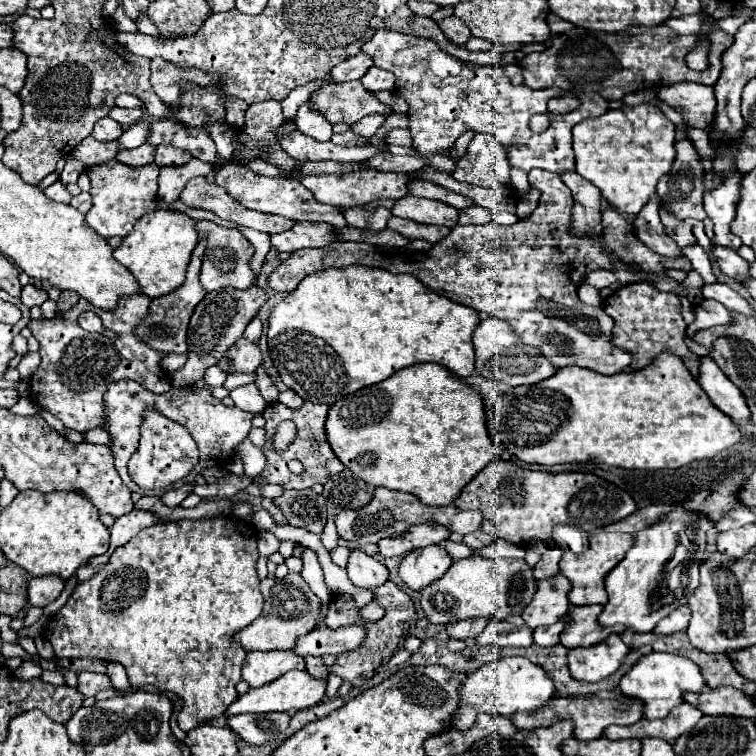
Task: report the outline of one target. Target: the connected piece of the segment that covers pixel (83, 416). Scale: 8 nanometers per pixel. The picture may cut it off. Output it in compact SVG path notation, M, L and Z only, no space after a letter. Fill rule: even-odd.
M132 295L124 297L124 303L120 303L120 311L100 311L88 301L80 301L76 309L68 313L58 313L54 319L38 319L30 321L30 331L40 343L40 357L42 363L34 371L30 379L32 387L32 399L52 415L56 415L66 427L76 431L86 431L92 427L102 427L104 421L104 401L102 395L108 387L108 383L118 379L132 379L142 383L144 387L150 387L154 393L166 393L170 391L170 379L168 373L160 367L164 351L152 349L148 343L136 337L136 327L150 315L150 299L146 295ZM84 311L94 311L102 323L104 329L110 329L116 333L116 339L88 333L78 325L78 315Z

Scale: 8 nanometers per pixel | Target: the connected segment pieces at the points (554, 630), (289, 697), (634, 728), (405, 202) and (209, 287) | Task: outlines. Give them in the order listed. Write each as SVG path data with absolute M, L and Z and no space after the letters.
M560 619L560 623L554 623L550 627L538 627L538 629L534 629L534 643L540 645L540 647L552 647L552 645L556 645L560 641L558 637L560 637L560 633L564 629L564 623L566 623L566 619Z
M288 671L282 677L274 679L272 683L266 683L256 689L248 689L244 695L240 695L232 705L226 709L226 717L238 715L238 713L268 713L268 711L300 711L306 707L312 707L322 701L326 691L326 683L320 683L320 679L312 679L308 671Z
M682 703L680 707L672 709L666 719L660 719L660 721L642 719L640 723L626 725L626 727L612 725L612 727L608 727L606 735L608 735L608 739L632 739L632 737L646 739L646 737L660 737L664 741L676 741L682 733L690 731L700 721L700 717L704 717L704 713L698 707L694 707L690 703Z
M412 195L398 199L392 207L392 215L412 219L416 223L426 223L426 225L454 227L458 223L458 209L454 209L442 201L420 199L420 197L412 197Z
M198 221L198 233L208 235L208 247L204 253L204 263L200 271L200 283L206 291L216 291L222 287L234 287L234 289L248 289L254 283L254 275L250 271L250 257L254 255L252 243L238 231L238 229L226 229L212 221Z

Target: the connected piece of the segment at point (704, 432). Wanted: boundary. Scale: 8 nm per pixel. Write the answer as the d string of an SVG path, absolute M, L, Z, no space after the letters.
M672 353L658 355L646 369L622 371L616 375L562 367L552 379L532 387L514 387L500 399L496 407L486 409L494 443L508 449L516 459L538 465L596 461L622 469L678 469L698 459L712 459L722 449L742 439L738 425L728 415L722 415L718 407L712 407L712 401L704 395L682 359Z

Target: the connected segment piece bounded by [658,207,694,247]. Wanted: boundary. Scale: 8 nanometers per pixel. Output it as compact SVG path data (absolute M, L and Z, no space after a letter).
M660 207L658 211L660 211L660 219L662 219L664 227L666 227L666 235L672 237L680 247L684 247L684 245L688 245L688 243L694 241L694 235L692 235L692 227L690 227L690 225L686 225L686 223L680 221L680 219L676 219L676 217L674 217L672 213L668 213L664 207Z

